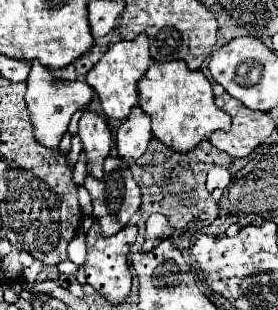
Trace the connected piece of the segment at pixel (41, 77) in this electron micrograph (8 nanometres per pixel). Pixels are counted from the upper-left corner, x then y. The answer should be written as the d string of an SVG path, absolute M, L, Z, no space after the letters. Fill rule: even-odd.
M32 60L32 72L26 80L26 86L28 86L26 106L30 114L30 124L34 128L34 138L46 148L58 148L64 132L68 130L68 122L72 114L78 110L84 110L92 102L94 90L84 80L74 80L74 82L54 80L48 68L44 68L38 60Z

